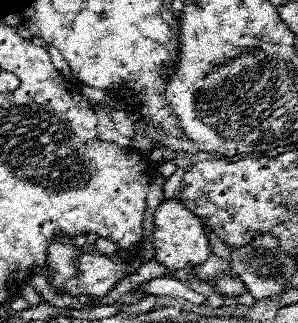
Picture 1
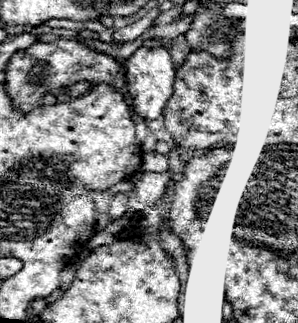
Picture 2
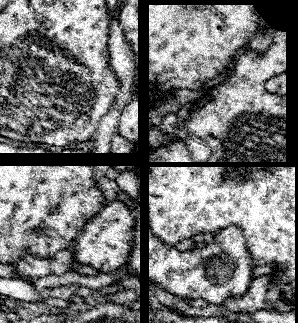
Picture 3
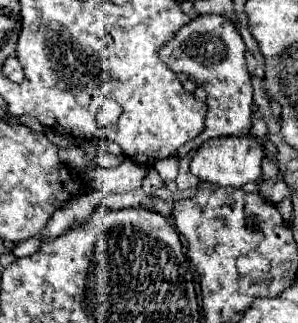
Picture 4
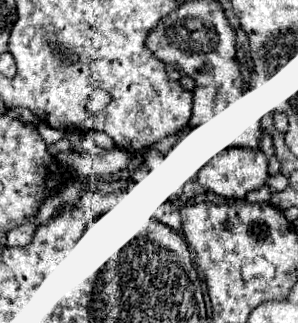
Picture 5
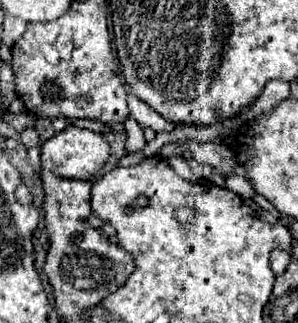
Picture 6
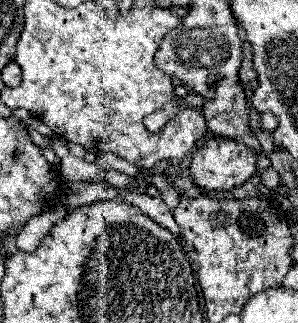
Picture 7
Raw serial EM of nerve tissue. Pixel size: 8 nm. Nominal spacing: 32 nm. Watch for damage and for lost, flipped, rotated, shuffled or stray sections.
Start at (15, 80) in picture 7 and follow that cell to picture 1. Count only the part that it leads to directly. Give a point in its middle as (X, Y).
(6, 82)

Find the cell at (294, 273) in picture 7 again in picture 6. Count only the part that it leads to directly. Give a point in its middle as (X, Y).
(13, 26)

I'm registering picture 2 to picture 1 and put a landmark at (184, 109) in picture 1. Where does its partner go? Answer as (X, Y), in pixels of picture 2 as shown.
(184, 203)

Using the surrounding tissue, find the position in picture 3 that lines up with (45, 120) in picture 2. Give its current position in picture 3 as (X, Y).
(217, 221)

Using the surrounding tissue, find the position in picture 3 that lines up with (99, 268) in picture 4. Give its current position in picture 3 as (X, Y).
(63, 61)

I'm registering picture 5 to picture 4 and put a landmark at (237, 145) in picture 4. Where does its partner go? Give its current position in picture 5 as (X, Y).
(245, 154)

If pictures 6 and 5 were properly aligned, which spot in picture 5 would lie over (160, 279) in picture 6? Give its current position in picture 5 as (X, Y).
(117, 34)

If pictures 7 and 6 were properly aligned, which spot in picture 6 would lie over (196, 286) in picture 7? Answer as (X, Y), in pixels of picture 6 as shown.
(112, 34)

